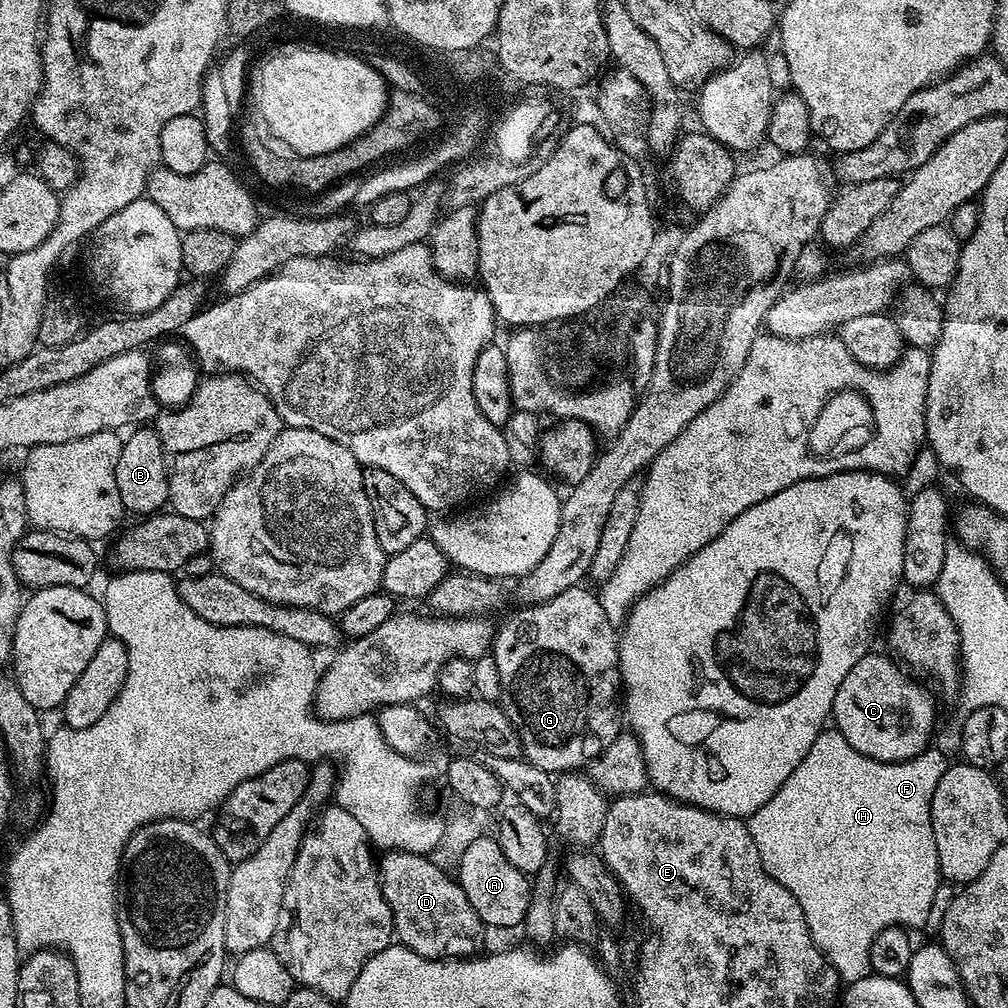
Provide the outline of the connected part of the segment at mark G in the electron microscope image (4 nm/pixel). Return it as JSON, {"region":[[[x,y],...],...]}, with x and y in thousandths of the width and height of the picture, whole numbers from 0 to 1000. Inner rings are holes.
{"region":[[[572,581],[565,585],[558,585],[558,589],[546,593],[542,597],[517,602],[515,604],[517,607],[510,608],[497,623],[495,620],[486,644],[490,657],[494,657],[494,670],[498,672],[498,688],[494,697],[499,702],[502,712],[506,712],[506,716],[514,728],[519,753],[549,768],[578,763],[587,755],[592,754],[601,744],[601,740],[605,740],[605,736],[609,736],[617,725],[617,680],[615,677],[613,623],[612,620],[605,617],[605,613],[601,613],[601,605],[597,605],[594,590],[588,584],[586,587],[585,584],[579,582]]]}

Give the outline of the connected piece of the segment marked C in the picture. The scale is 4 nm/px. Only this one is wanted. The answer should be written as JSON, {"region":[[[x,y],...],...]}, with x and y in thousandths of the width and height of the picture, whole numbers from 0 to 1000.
{"region":[[[884,650],[856,651],[851,661],[847,661],[847,665],[843,665],[839,673],[835,673],[835,681],[831,681],[831,688],[827,688],[823,714],[828,725],[833,726],[835,732],[839,732],[839,736],[843,736],[847,744],[851,744],[851,748],[859,748],[868,754],[891,757],[907,752],[922,741],[921,733],[924,732],[925,721],[929,718],[929,694],[912,677],[914,678],[908,670],[898,666]]]}

